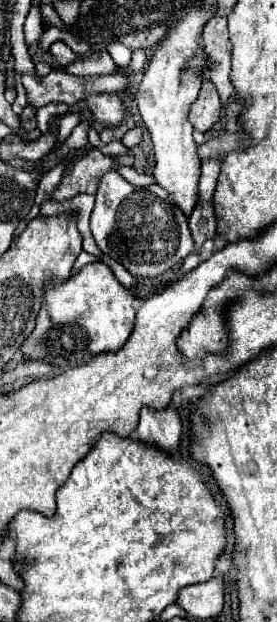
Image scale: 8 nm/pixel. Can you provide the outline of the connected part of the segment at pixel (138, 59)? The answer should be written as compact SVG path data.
M140 49L140 51L134 51L134 53L132 53L132 61L130 61L130 65L128 65L126 69L132 71L132 73L136 73L136 71L140 71L144 65L146 65L146 51Z

